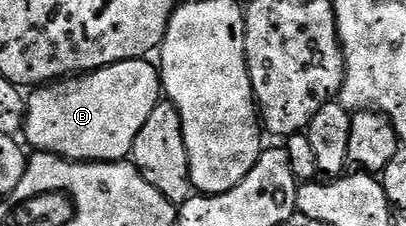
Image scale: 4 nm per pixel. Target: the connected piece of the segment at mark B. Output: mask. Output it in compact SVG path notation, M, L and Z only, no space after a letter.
M137 59L134 61L123 61L107 65L104 69L95 69L92 73L81 73L67 79L61 79L46 85L33 88L26 97L26 108L24 110L24 127L22 137L33 150L42 153L52 153L56 157L65 157L67 161L122 161L131 154L134 147L134 139L138 139L138 131L142 131L146 119L150 119L150 111L159 105L162 100L162 86L160 84L160 71L151 60Z

